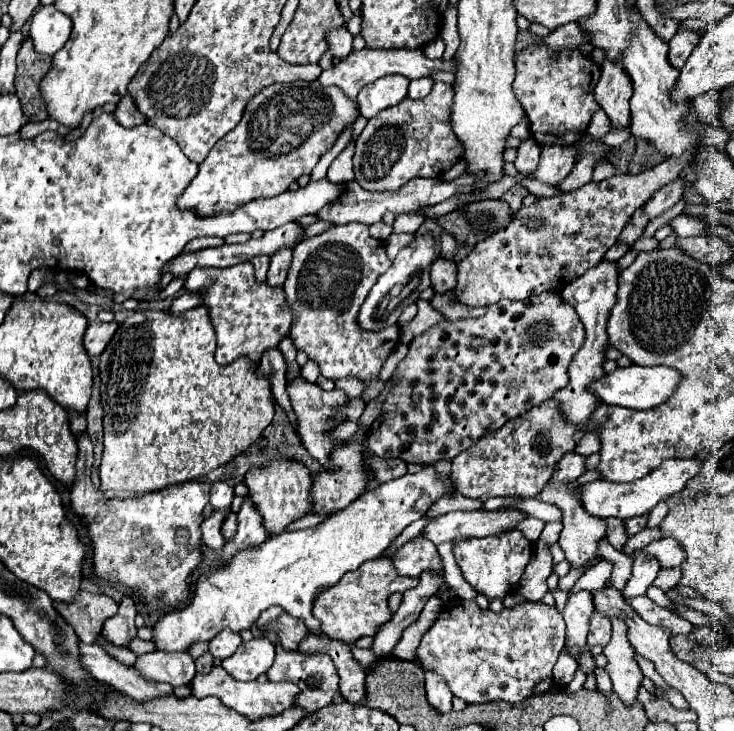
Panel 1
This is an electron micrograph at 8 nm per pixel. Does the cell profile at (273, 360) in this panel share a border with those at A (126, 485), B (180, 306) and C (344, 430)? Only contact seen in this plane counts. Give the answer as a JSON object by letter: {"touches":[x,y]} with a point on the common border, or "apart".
{"A":{"touches":[269,384]},"B":"apart","C":"apart"}

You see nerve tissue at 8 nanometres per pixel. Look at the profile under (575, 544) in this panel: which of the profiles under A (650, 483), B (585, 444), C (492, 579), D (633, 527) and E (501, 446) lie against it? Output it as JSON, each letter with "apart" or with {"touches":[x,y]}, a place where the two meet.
{"A":{"touches":[584,508]},"B":{"touches":[579,454]},"C":"apart","D":"apart","E":{"touches":[553,470]}}

